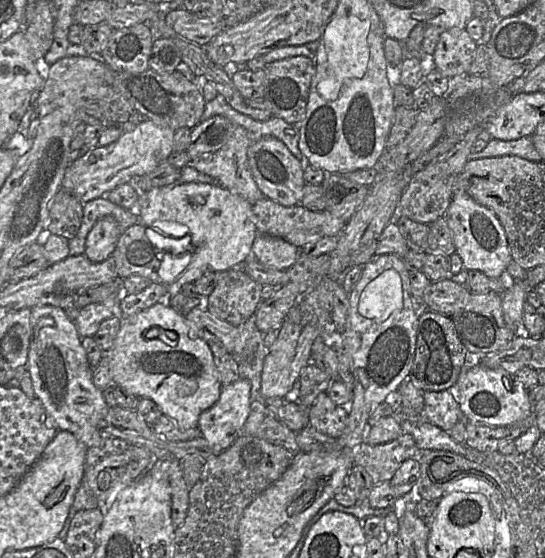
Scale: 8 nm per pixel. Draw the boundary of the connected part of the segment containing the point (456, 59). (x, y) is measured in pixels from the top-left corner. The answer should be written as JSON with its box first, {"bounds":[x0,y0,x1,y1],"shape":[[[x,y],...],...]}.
{"bounds":[433,29,478,78],"shape":[[[465,29],[444,30],[433,53],[434,65],[448,78],[467,74],[475,57],[478,43]]]}

